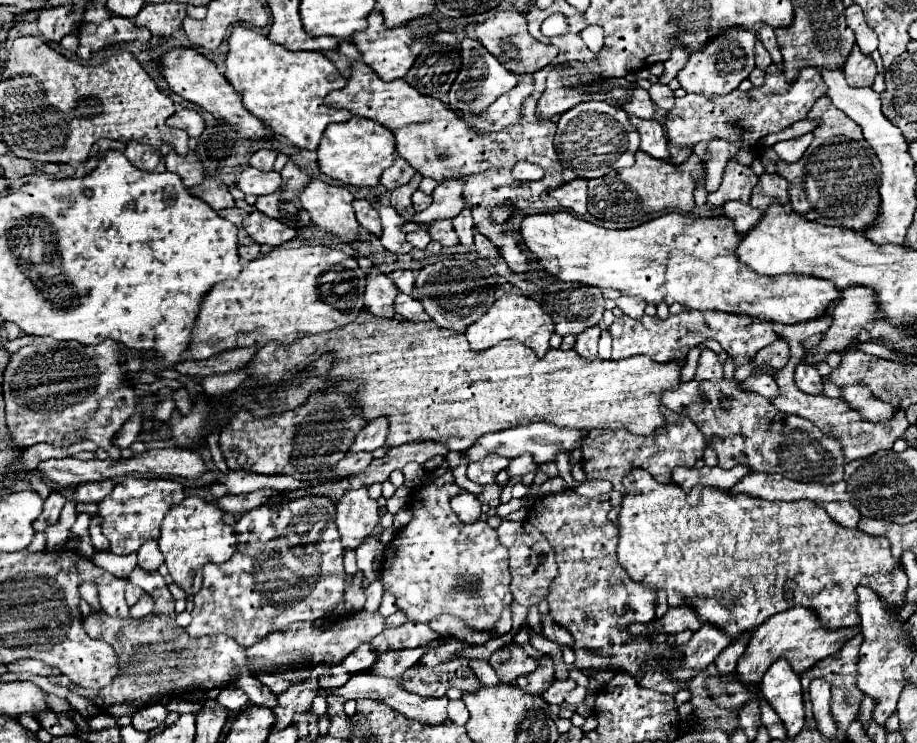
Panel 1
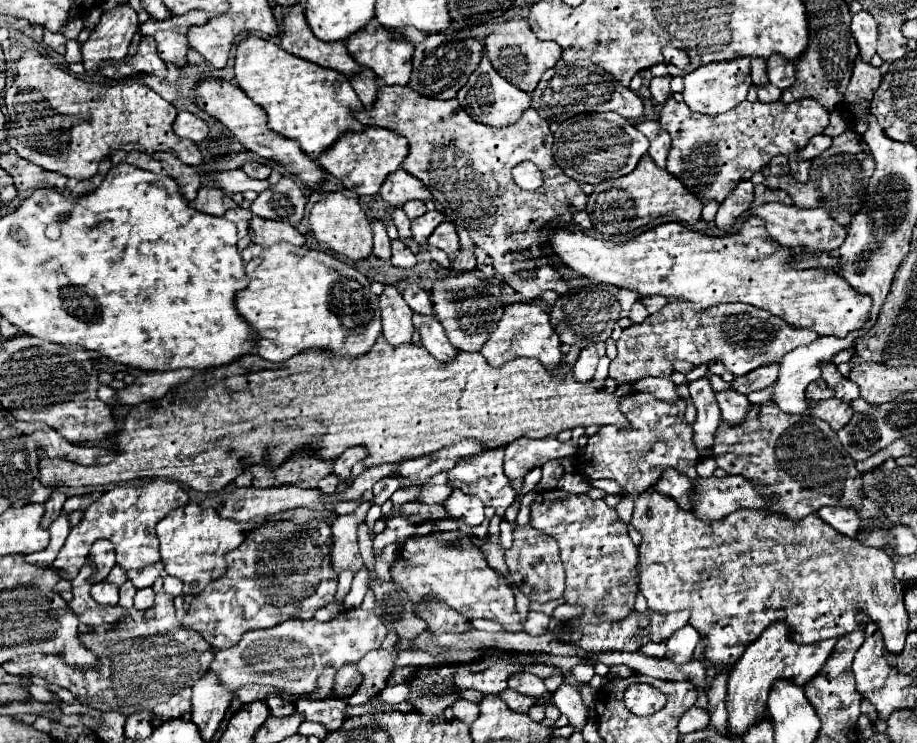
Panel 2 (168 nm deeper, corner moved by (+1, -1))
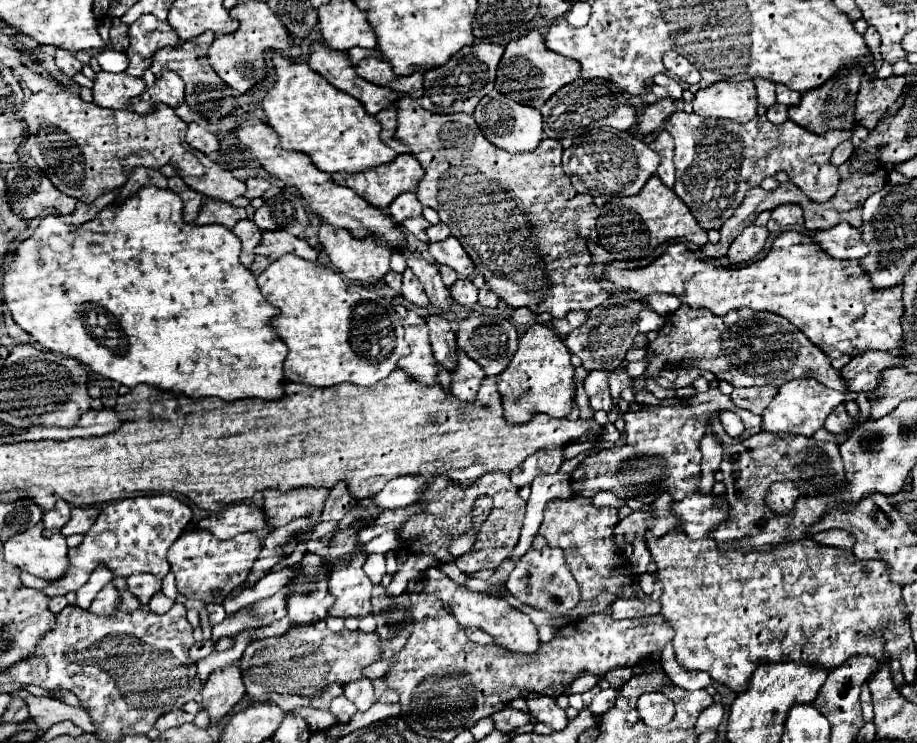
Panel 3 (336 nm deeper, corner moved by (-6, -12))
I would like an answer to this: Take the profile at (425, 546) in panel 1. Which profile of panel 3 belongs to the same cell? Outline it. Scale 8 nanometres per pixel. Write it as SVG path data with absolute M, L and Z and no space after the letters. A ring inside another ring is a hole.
M426 569L424 571L424 589L422 593L426 595L436 595L446 609L456 617L456 621L462 627L478 627L490 633L496 639L496 645L504 649L512 649L516 653L534 653L540 647L538 641L538 631L536 625L530 621L530 617L512 605L508 605L502 597L494 595L484 595L478 591L470 591L464 585L452 581L448 575L444 575L440 569Z

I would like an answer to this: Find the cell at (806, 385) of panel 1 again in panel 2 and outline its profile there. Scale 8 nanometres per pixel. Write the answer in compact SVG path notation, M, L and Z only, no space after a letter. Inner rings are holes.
M823 380L809 384L809 388L807 388L807 400L809 402L821 402L827 398L833 398L833 390Z

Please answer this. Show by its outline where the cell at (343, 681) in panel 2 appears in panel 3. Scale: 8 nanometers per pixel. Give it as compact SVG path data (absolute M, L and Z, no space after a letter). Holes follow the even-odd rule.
M340 695L340 697L332 699L330 711L336 715L336 721L338 721L338 723L348 723L358 709L356 709L356 705L352 705L348 699L344 699L344 695Z

